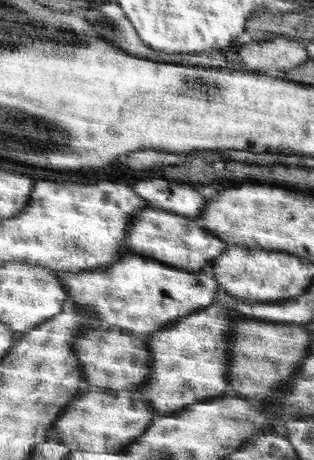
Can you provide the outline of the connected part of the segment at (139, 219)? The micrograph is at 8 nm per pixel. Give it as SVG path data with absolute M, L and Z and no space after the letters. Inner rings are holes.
M152 206L141 211L132 220L125 245L132 254L149 257L189 271L199 271L208 264L213 264L213 260L219 258L229 248L226 241L221 240L211 229L200 224L196 218Z

